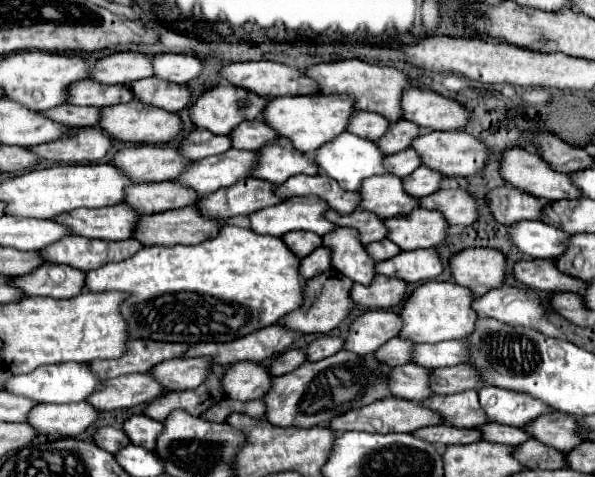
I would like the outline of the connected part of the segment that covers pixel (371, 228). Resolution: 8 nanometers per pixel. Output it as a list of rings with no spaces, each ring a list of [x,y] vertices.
[[[329,209],[329,213],[325,213],[325,217],[339,227],[357,229],[359,235],[361,235],[363,245],[385,239],[387,231],[389,231],[385,221],[381,217],[377,217],[375,213],[369,213],[369,211],[355,211],[351,215],[341,215],[341,213],[333,213],[333,209]]]

